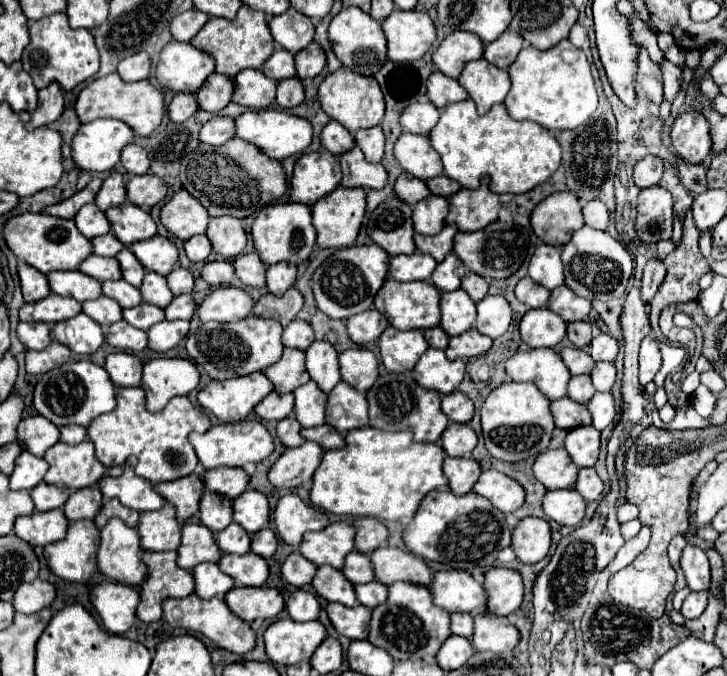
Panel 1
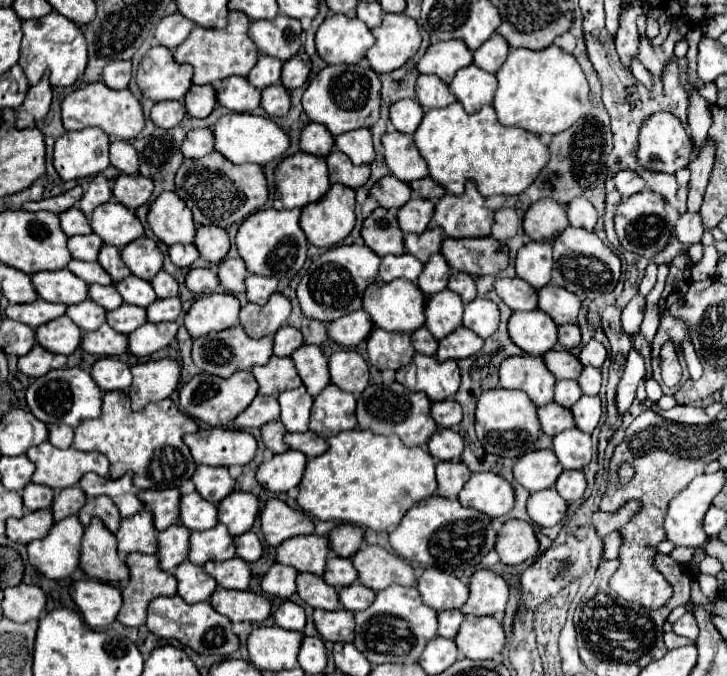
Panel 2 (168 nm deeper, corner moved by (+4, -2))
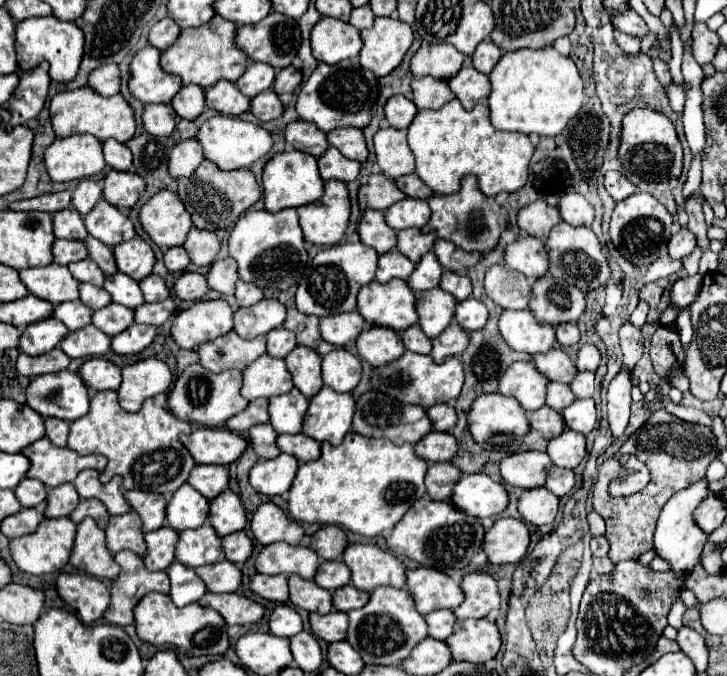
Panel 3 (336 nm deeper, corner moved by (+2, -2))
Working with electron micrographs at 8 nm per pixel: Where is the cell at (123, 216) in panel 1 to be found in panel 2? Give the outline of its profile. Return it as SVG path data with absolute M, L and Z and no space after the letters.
M107 201L93 211L91 229L103 239L103 243L119 249L143 235L143 225L137 215L117 201Z

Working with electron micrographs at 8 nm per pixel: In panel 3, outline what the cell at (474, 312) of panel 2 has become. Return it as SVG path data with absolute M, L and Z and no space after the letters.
M469 297L469 299L461 301L461 303L457 303L455 319L457 319L457 323L459 323L465 331L479 331L479 329L483 329L485 323L487 323L489 311L487 311L487 307L485 307L481 301Z

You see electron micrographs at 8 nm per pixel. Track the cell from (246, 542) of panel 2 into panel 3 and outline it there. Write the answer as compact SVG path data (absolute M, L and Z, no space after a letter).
M245 531L231 533L223 537L223 551L229 561L233 561L235 565L243 565L253 553L253 541L247 537Z

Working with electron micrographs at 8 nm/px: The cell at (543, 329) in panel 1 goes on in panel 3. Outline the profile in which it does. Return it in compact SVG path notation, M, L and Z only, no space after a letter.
M529 309L503 311L499 317L499 331L513 351L523 353L547 353L555 347L555 327L551 323L537 321Z

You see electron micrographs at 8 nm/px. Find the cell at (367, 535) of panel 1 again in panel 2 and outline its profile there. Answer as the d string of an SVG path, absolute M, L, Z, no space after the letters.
M339 523L327 535L327 541L329 541L333 553L339 557L353 557L353 553L365 543L363 531L355 525L345 525L345 523Z

